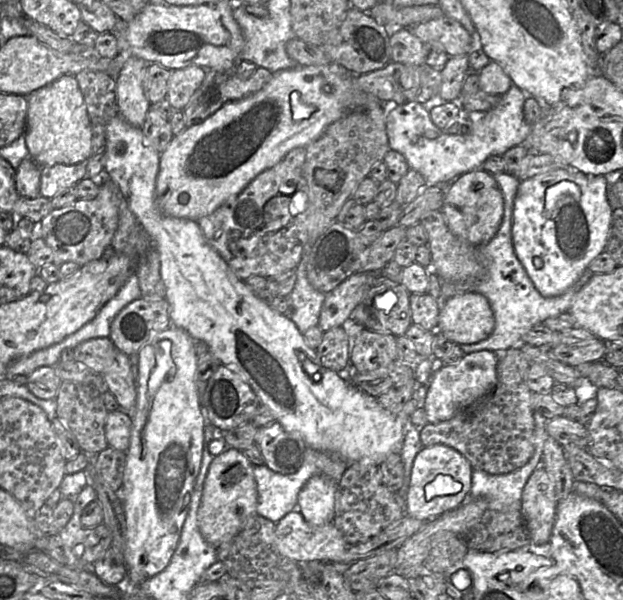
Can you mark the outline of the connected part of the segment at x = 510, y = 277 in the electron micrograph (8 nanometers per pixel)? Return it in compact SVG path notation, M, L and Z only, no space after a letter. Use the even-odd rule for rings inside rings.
M506 172L492 175L503 195L504 214L496 235L487 243L477 246L478 259L483 266L483 276L475 284L453 284L442 281L441 296L438 299L442 305L456 294L473 291L484 295L493 310L495 327L492 334L485 340L473 344L460 345L465 354L490 350L501 355L512 347L522 343L522 336L534 325L545 319L569 312L576 293L587 284L592 273L586 269L579 279L563 294L554 297L543 297L535 288L524 267L518 260L512 242L512 217L514 199L520 180Z

